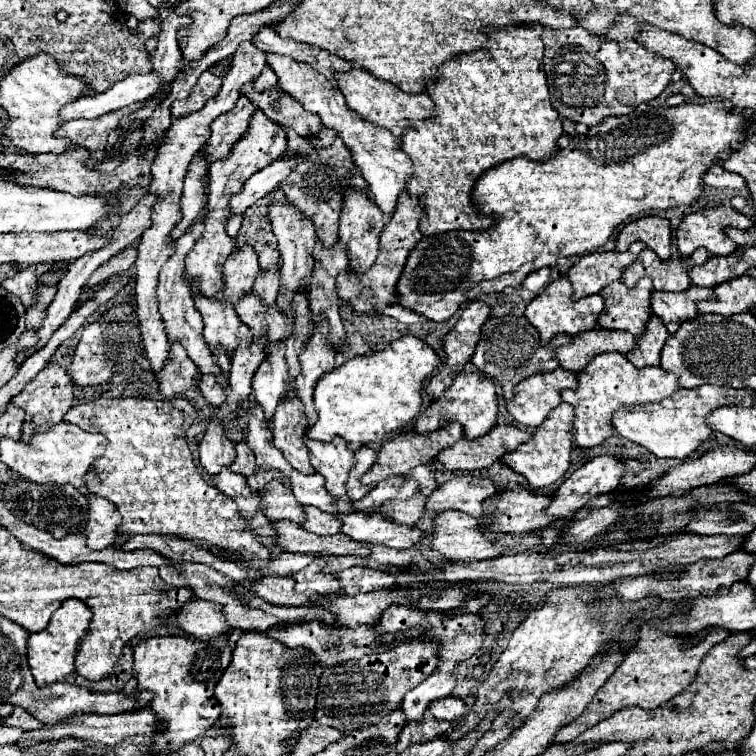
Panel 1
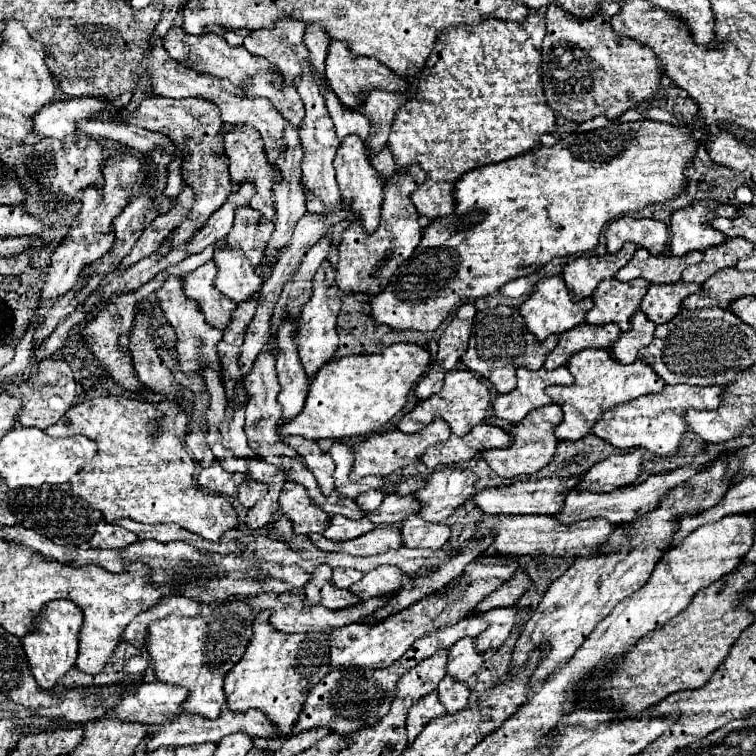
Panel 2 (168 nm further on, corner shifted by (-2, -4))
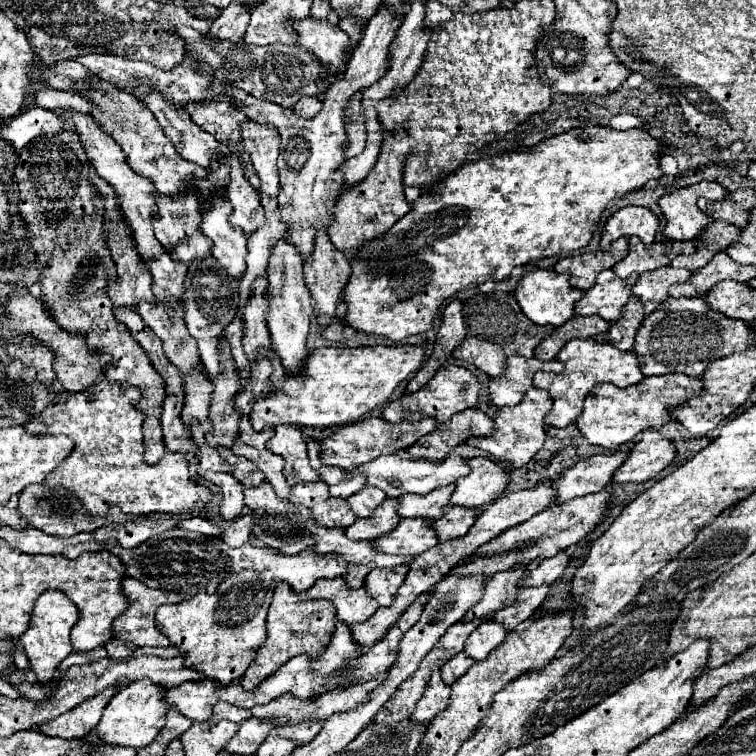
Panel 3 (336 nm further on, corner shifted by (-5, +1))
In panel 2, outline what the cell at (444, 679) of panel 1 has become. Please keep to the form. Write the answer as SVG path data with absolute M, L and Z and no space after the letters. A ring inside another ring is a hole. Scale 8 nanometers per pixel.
M462 638L450 648L448 656L448 674L454 680L468 680L472 674L480 670L484 662L484 654L476 652L476 638Z

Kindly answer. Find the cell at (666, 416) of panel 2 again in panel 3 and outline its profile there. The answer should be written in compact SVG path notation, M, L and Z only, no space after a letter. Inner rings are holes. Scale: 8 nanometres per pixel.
M681 373L673 375L661 375L661 377L645 377L639 385L631 387L617 387L611 383L605 383L601 387L595 387L587 399L581 413L581 419L577 419L577 427L581 435L593 443L607 449L617 449L619 445L631 441L637 433L647 429L661 429L671 421L671 407L679 407L687 403L693 397L699 397L703 391L701 379L689 379Z

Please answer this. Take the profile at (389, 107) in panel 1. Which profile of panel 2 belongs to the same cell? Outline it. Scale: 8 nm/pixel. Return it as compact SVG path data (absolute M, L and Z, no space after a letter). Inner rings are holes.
M330 40L328 56L326 56L326 78L328 78L330 90L340 98L340 102L356 110L360 110L358 102L364 102L366 94L376 86L390 92L406 92L410 96L410 86L402 76L396 76L394 72L390 72L390 68L384 68L384 64L380 64L378 60L370 60L368 56L354 56L350 48L342 44L342 40Z

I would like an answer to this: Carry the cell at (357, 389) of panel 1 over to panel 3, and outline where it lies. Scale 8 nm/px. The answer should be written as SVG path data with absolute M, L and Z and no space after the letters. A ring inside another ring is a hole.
M375 345L375 347L321 347L315 349L309 355L309 367L305 367L307 381L303 383L301 379L287 379L285 385L275 393L267 397L257 397L253 403L251 411L251 425L261 431L265 425L281 425L281 423L291 423L291 425L305 425L305 427L333 427L333 425L351 425L357 423L357 419L365 417L367 413L383 407L389 403L389 397L393 391L399 387L401 381L411 377L421 369L425 361L425 349L417 345Z

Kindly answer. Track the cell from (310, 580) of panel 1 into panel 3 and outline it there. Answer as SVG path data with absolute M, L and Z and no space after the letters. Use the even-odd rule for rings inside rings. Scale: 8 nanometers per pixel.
M343 577L319 579L307 591L307 597L331 601L335 605L337 619L345 623L365 623L379 607L371 595L365 595L365 589L347 587Z

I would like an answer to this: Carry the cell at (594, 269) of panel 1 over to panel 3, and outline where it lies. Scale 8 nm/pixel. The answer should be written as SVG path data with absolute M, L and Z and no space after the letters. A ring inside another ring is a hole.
M617 239L609 251L585 251L581 255L567 255L559 259L559 263L553 267L557 273L567 273L571 277L573 287L587 291L593 287L597 275L603 269L611 269L615 263L619 263L629 251L629 241Z

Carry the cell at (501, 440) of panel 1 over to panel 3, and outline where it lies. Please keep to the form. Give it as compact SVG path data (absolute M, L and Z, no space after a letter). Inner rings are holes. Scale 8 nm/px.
M469 409L463 411L461 415L455 415L449 423L441 423L437 431L433 431L429 437L421 437L407 451L415 459L443 461L457 445L463 445L469 437L491 435L493 427L495 427L493 419L487 417L483 411Z

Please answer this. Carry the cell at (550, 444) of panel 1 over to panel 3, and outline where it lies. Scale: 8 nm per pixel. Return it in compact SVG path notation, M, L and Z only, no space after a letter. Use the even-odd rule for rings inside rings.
M529 389L525 393L523 403L519 403L517 407L503 407L495 419L495 433L489 437L471 437L469 445L479 447L487 453L491 453L497 461L511 465L513 469L519 469L523 465L527 465L531 461L531 457L543 447L545 443L545 415L551 411L553 407L553 399L549 397L547 391L541 389Z

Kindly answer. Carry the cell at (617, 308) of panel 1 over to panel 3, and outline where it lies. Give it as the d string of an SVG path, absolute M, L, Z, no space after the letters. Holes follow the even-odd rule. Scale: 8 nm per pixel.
M611 269L601 271L593 289L589 289L583 299L577 301L577 315L599 315L607 321L621 319L621 309L629 301L631 289L637 283L639 275L627 279L617 277Z

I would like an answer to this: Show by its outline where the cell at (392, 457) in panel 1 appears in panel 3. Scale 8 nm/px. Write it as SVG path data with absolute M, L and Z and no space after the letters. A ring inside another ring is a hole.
M367 417L363 421L357 421L357 423L349 425L349 427L343 427L335 435L327 437L321 445L323 447L321 457L323 457L325 465L335 465L335 467L341 467L345 471L353 471L355 467L359 467L363 463L369 463L369 461L373 461L381 455L391 455L391 453L397 453L401 449L407 449L409 445L413 445L421 437L433 433L435 429L437 429L437 419L423 419L423 421L417 421L417 423L393 425L393 423L387 423L381 417Z

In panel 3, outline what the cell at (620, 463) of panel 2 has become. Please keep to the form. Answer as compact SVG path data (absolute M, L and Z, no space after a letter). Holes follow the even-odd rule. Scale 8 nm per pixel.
M645 431L631 449L625 463L613 473L613 483L643 483L663 471L675 457L671 439L659 431Z

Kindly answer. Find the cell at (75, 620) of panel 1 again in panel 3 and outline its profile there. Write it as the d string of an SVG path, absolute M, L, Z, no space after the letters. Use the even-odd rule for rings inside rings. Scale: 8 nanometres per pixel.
M45 591L37 599L35 609L31 613L29 629L19 637L19 643L23 645L23 649L27 653L31 671L37 675L37 679L41 683L49 683L55 675L57 665L73 651L71 641L69 641L69 633L77 621L79 621L79 609L75 607L75 603L71 599L67 599L65 593Z

